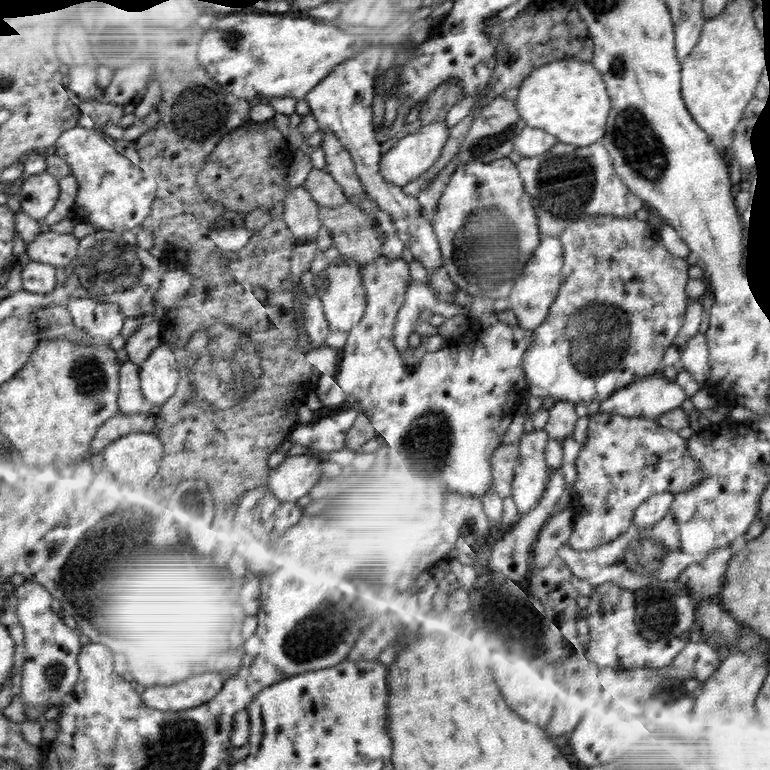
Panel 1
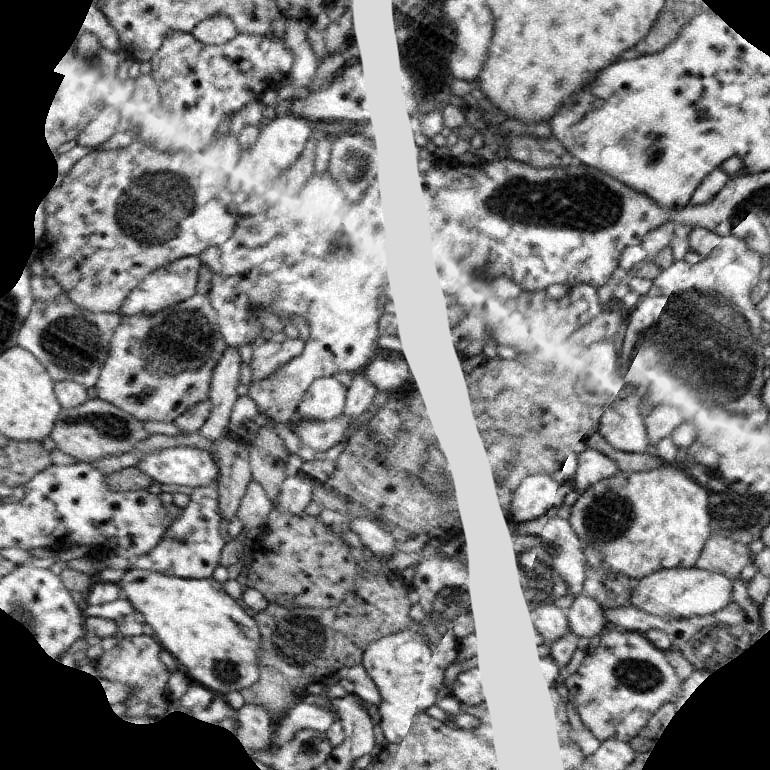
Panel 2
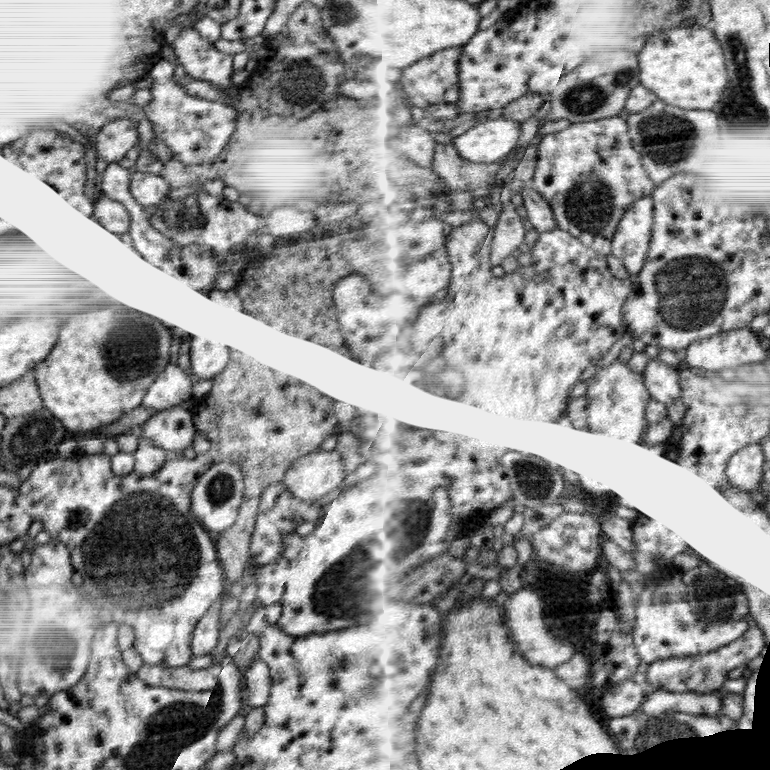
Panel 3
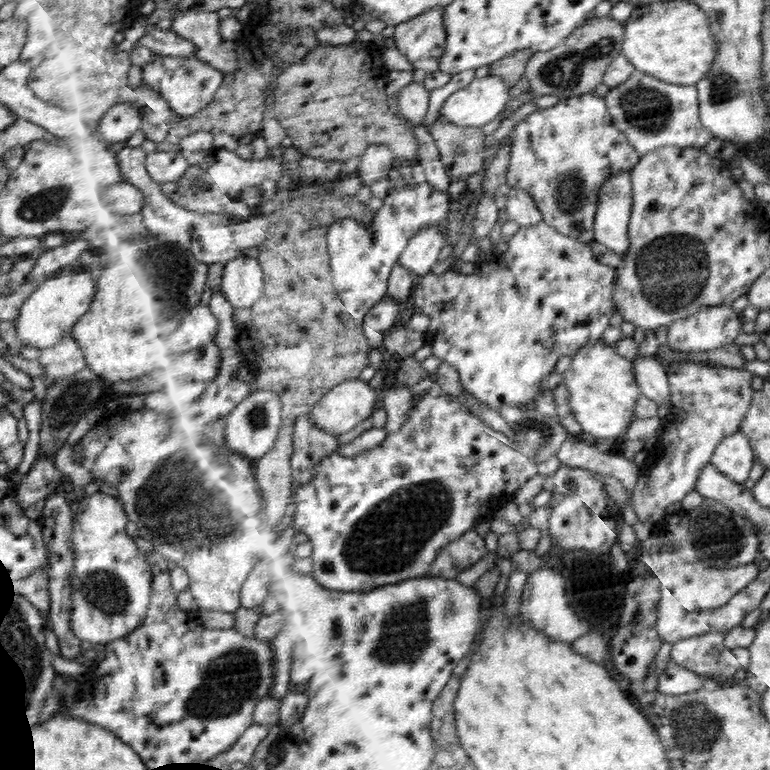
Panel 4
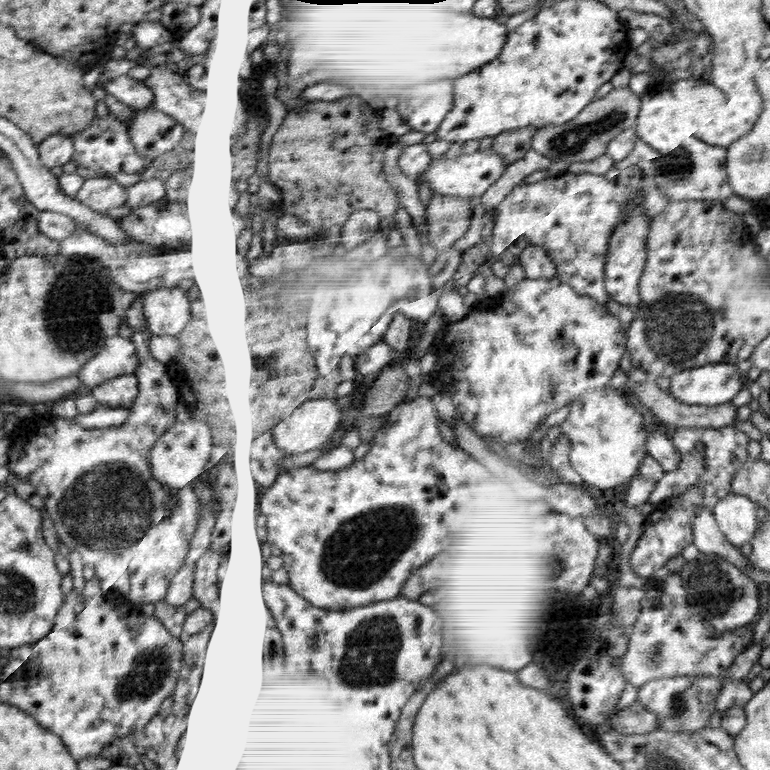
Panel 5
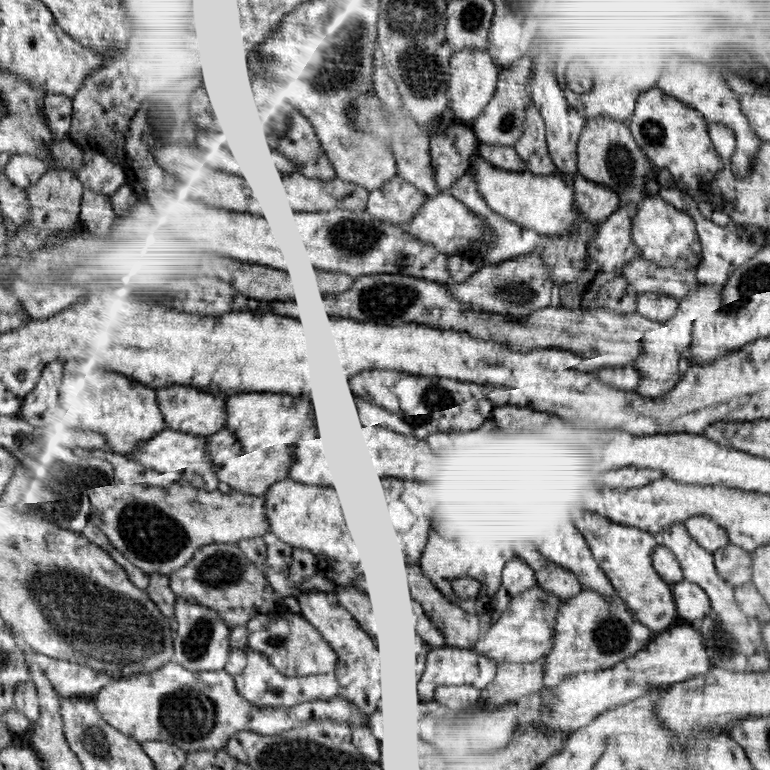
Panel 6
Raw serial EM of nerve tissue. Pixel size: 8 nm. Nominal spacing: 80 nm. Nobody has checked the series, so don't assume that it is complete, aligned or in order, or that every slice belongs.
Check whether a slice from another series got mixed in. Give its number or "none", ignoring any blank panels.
6

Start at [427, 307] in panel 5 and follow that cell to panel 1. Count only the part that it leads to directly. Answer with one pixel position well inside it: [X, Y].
[344, 305]

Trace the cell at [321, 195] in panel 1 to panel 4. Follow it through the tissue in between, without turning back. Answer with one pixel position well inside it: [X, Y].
[413, 101]

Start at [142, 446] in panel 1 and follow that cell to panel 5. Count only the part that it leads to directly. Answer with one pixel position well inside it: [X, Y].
[121, 393]

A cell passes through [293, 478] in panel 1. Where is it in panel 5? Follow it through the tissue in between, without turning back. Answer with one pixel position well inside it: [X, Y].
[306, 428]

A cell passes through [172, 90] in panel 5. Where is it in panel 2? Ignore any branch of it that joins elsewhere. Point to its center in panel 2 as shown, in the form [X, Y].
[358, 726]

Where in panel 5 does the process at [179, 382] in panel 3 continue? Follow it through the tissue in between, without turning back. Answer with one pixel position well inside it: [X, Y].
[118, 359]

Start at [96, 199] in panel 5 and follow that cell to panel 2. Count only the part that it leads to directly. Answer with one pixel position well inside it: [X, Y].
[550, 621]

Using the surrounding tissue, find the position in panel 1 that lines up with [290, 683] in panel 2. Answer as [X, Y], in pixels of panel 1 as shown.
[177, 75]

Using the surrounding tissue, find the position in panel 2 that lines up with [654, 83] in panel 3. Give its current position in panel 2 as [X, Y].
[47, 400]

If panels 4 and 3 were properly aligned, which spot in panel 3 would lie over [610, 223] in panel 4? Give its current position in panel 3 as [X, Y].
[628, 240]

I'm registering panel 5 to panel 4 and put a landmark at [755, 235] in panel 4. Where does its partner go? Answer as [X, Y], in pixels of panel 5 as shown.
[768, 297]

